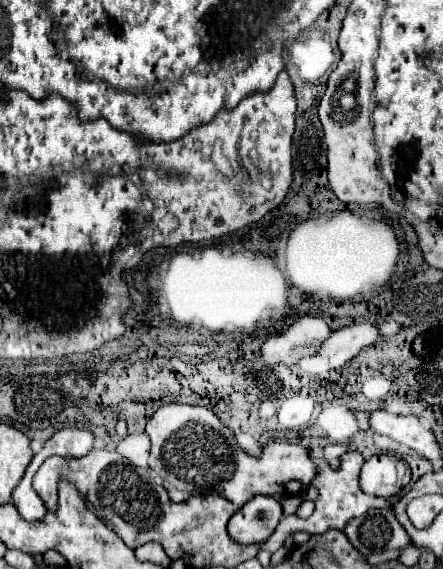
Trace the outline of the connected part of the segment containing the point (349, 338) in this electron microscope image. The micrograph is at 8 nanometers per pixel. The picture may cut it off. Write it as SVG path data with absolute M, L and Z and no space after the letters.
M373 323L349 325L349 327L343 327L343 329L335 331L329 337L329 343L325 343L325 347L321 347L319 355L327 357L333 369L339 369L347 361L351 361L361 349L365 349L369 345L375 345L381 339L383 339L383 333Z

